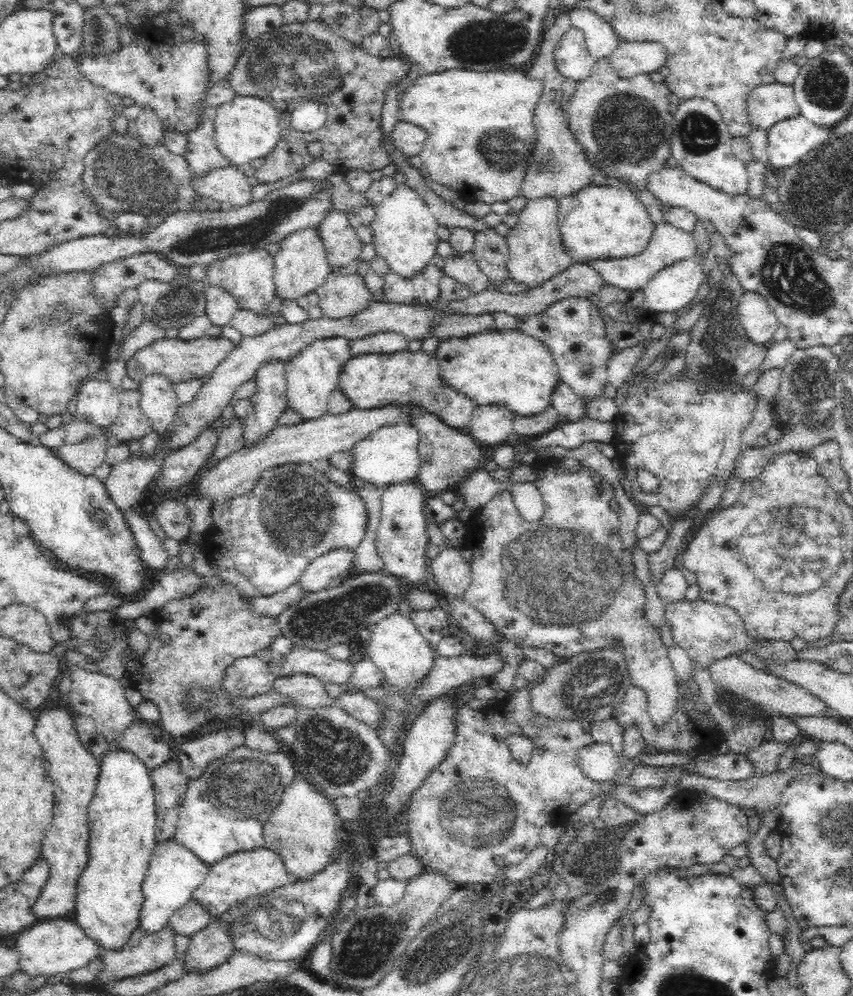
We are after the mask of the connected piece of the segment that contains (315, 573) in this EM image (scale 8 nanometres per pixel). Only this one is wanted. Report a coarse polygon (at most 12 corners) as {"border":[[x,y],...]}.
{"border":[[332,548],[310,562],[299,578],[304,591],[327,589],[343,576],[355,551]]}

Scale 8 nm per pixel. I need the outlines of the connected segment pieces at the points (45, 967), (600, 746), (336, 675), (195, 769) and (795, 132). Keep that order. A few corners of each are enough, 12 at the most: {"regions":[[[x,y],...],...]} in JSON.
{"regions":[[[38,920],[15,940],[21,970],[46,977],[103,951],[78,922]],[[608,743],[576,752],[582,772],[594,782],[613,782],[624,766]],[[296,647],[274,677],[304,673],[345,685],[354,663],[324,651]],[[245,729],[187,741],[176,756],[180,773],[196,780],[209,762],[244,745]],[[799,116],[767,132],[769,167],[796,165],[831,128]]]}

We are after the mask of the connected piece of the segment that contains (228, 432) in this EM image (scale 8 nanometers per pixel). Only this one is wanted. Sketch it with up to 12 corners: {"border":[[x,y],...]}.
{"border":[[230,404],[222,411],[229,427],[219,433],[205,466],[244,448],[244,422]]}

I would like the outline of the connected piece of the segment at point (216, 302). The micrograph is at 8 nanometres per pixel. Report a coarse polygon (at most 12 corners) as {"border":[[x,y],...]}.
{"border":[[208,284],[205,315],[214,326],[229,324],[239,309],[236,299]]}

